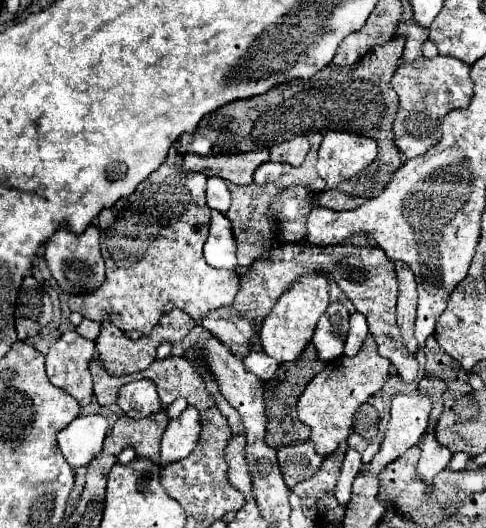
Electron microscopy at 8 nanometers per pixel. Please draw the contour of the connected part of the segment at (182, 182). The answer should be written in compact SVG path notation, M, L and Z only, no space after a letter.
M172 150L166 162L154 170L134 194L120 198L112 208L106 208L98 214L98 228L102 232L100 248L106 262L106 280L100 288L90 294L70 296L70 310L80 312L84 318L94 322L112 322L120 330L142 330L148 334L152 326L164 316L164 304L172 302L176 308L184 310L192 318L200 320L208 312L228 306L234 302L238 292L240 274L232 274L232 270L216 270L206 264L202 256L204 238L208 238L208 222L210 222L210 208L206 206L204 190L206 190L206 176L196 172L184 172L176 168L176 150Z

